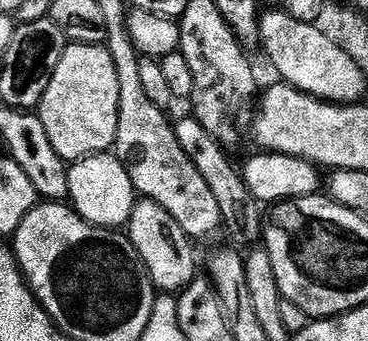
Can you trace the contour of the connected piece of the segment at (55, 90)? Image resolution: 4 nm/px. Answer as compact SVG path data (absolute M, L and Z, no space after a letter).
M68 44L49 87L39 104L37 115L45 123L53 151L68 163L83 161L114 146L118 125L118 103L121 101L117 67L113 55L102 44Z

